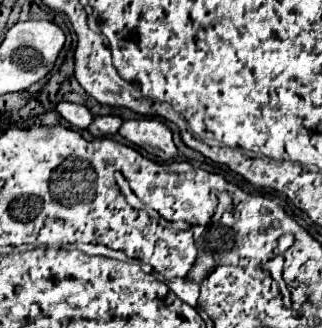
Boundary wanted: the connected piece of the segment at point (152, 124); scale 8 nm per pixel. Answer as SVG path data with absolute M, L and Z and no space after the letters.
M157 118L125 120L119 128L119 134L159 160L171 160L177 154L171 130Z

